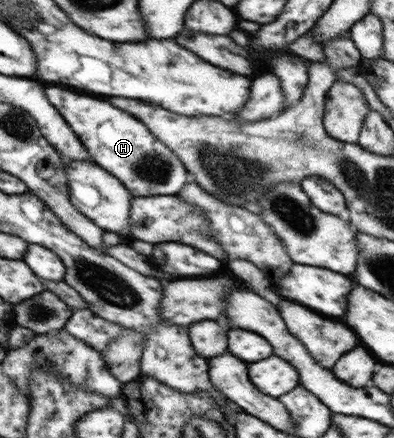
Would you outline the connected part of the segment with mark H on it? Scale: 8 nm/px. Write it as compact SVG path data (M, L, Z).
M48 87L46 97L50 103L61 113L70 129L78 135L83 147L87 149L94 164L102 166L108 173L111 173L116 179L122 181L122 185L133 195L134 198L143 198L155 195L175 195L187 184L187 169L183 161L171 150L165 146L139 119L136 119L126 111L120 111L117 107L94 99L86 95L78 95L72 91L64 91L58 87Z

